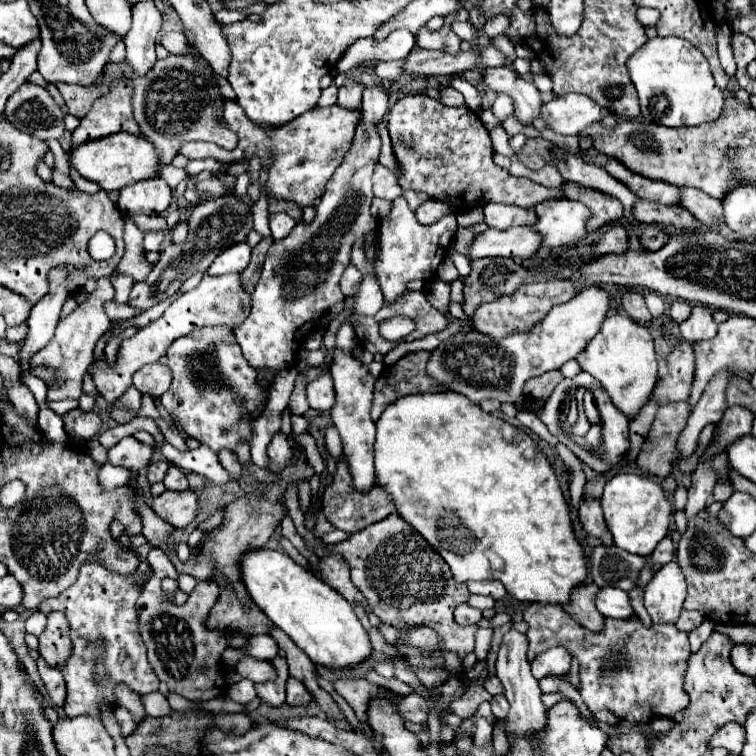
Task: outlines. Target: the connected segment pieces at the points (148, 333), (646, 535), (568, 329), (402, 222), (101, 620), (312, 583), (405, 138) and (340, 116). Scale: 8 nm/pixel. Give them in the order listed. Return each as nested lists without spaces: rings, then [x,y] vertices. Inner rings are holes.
[[[205,274],[201,284],[197,288],[181,294],[179,298],[175,298],[175,302],[163,312],[161,318],[157,318],[155,322],[151,322],[143,328],[137,328],[135,336],[123,338],[119,348],[117,348],[117,354],[115,354],[113,362],[109,362],[107,356],[103,356],[99,360],[93,360],[89,376],[91,376],[93,384],[97,386],[99,394],[107,402],[113,402],[127,390],[127,386],[131,384],[131,376],[141,366],[145,366],[149,362],[157,362],[175,338],[187,336],[191,330],[203,328],[203,326],[227,324],[231,328],[237,328],[247,318],[249,308],[251,308],[251,296],[241,288],[239,274],[225,274],[225,276]]]
[[[633,472],[615,474],[605,484],[601,496],[601,508],[605,514],[605,522],[613,534],[615,546],[631,554],[639,554],[647,558],[655,550],[655,546],[667,536],[671,506],[663,496],[661,486],[647,476],[633,474]]]
[[[589,286],[569,302],[553,306],[553,310],[549,310],[549,314],[529,332],[513,332],[505,338],[499,338],[499,346],[495,338],[479,334],[477,330],[469,330],[467,334],[459,332],[453,338],[445,340],[445,354],[443,344],[431,350],[427,374],[439,384],[443,384],[445,390],[463,394],[475,404],[489,398],[515,404],[523,402],[525,382],[533,376],[561,368],[567,360],[573,360],[599,332],[609,304],[611,298],[603,288]]]
[[[403,196],[395,198],[389,218],[379,220],[379,252],[375,268],[381,290],[385,294],[385,302],[395,302],[395,298],[401,298],[407,292],[407,282],[411,280],[431,280],[437,274],[437,266],[443,262],[445,252],[449,252],[455,232],[455,214],[447,214],[435,224],[423,226],[417,222],[415,212],[407,204],[403,204]]]
[[[89,560],[79,568],[79,576],[73,586],[39,604],[39,610],[45,614],[49,610],[65,612],[71,626],[73,654],[61,670],[67,682],[67,700],[63,706],[67,716],[89,714],[99,718],[103,702],[109,702],[111,706],[115,704],[113,686],[117,682],[129,684],[137,694],[147,694],[159,688],[159,678],[151,670],[147,646],[143,646],[143,638],[139,634],[135,602],[141,588],[143,584],[135,580],[135,574],[115,574],[97,560]]]
[[[271,548],[249,550],[239,558],[239,574],[249,598],[259,606],[259,610],[289,634],[313,662],[345,668],[369,656],[371,642],[367,630],[355,616],[351,604],[323,580],[315,578],[311,570],[295,564],[287,554]]]
[[[425,94],[401,98],[387,116],[387,130],[397,162],[403,166],[399,184],[403,190],[425,192],[433,200],[463,212],[479,202],[503,202],[531,208],[537,202],[561,198],[559,188],[545,188],[527,178],[509,176],[493,162],[493,146],[487,128],[467,106],[449,108]]]
[[[225,100],[223,122],[239,136],[237,148],[233,150],[233,154],[229,154],[229,164],[241,162],[245,158],[251,160],[253,156],[259,156],[261,162],[271,158],[269,178],[265,182],[267,198],[293,200],[299,206],[309,206],[323,194],[325,184],[349,150],[359,118],[359,112],[343,110],[339,106],[315,106],[313,110],[307,110],[307,114],[295,118],[295,122],[287,122],[287,126],[263,130],[263,126],[255,126],[255,122],[251,122],[247,114],[243,114],[243,108],[235,100]]]

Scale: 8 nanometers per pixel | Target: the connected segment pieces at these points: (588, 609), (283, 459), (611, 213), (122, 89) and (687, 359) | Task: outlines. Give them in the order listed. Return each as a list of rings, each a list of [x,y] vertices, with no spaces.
[[[579,584],[571,590],[569,602],[561,604],[561,608],[571,618],[575,618],[581,626],[585,626],[591,632],[599,632],[603,628],[603,614],[599,614],[599,610],[593,604],[597,590],[599,588],[595,584]]]
[[[281,432],[271,440],[271,444],[269,444],[269,448],[267,448],[267,454],[269,454],[269,458],[271,458],[271,464],[269,464],[269,468],[271,470],[279,470],[279,466],[283,466],[283,464],[289,464],[289,458],[291,458],[291,444],[289,444],[289,440],[287,440],[287,436],[283,436]]]
[[[565,182],[561,186],[561,190],[563,190],[563,194],[567,194],[567,198],[579,200],[591,210],[591,218],[587,222],[589,232],[601,228],[603,224],[609,224],[609,222],[623,218],[621,202],[617,198],[609,196],[609,194],[603,194],[599,190],[585,188],[585,186],[579,186],[579,184],[573,184],[573,182]]]
[[[115,82],[109,96],[99,98],[89,110],[89,114],[82,118],[79,126],[73,130],[71,148],[121,130],[133,130],[135,136],[143,136],[139,134],[139,126],[131,114],[131,94],[131,82]]]
[[[663,336],[655,338],[655,354],[657,358],[661,358],[659,362],[659,378],[657,384],[651,392],[651,400],[659,406],[667,404],[667,402],[679,402],[679,400],[687,400],[689,390],[691,390],[691,380],[693,380],[693,364],[695,364],[695,354],[691,350],[689,342],[669,342]]]

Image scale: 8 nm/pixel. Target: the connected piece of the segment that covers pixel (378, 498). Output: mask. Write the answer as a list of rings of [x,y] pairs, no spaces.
[[[341,460],[341,462],[337,464],[337,472],[335,472],[335,476],[333,476],[333,484],[325,488],[325,494],[323,494],[323,502],[321,502],[321,504],[323,504],[323,514],[327,516],[327,520],[329,520],[335,528],[339,528],[339,530],[343,530],[343,532],[347,532],[347,534],[359,532],[359,530],[367,528],[369,524],[375,524],[375,522],[383,520],[383,518],[387,518],[387,516],[393,512],[393,502],[391,502],[391,498],[389,498],[377,484],[375,484],[375,488],[373,488],[369,494],[359,494],[359,492],[353,488],[353,484],[351,484],[351,474],[349,474],[349,470],[347,470],[345,460]]]

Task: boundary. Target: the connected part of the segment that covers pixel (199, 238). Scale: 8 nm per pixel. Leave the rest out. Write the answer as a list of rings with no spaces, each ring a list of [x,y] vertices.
[[[225,194],[225,198],[211,198],[207,202],[197,204],[189,218],[189,236],[183,248],[169,244],[161,252],[161,260],[155,264],[151,274],[143,282],[133,284],[127,304],[139,312],[145,312],[151,306],[171,298],[189,276],[193,276],[195,272],[205,272],[209,264],[215,260],[215,256],[219,256],[225,248],[243,242],[251,230],[253,230],[253,218],[251,218],[251,204],[247,200],[235,198],[233,194]]]

